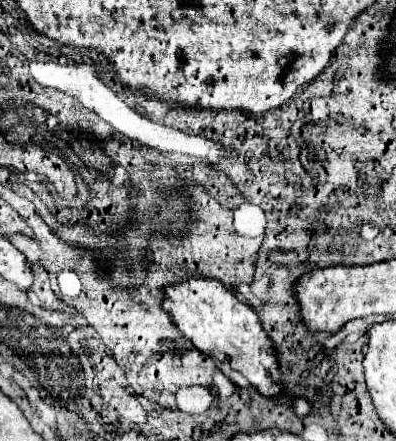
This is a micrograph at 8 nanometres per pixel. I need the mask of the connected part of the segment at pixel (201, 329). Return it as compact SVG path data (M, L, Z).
M188 276L184 282L172 282L162 288L162 308L172 324L190 340L198 350L212 354L220 362L228 362L234 370L244 374L252 386L264 396L276 396L280 386L276 354L270 338L260 326L256 312L238 302L238 298L220 282L208 276Z

